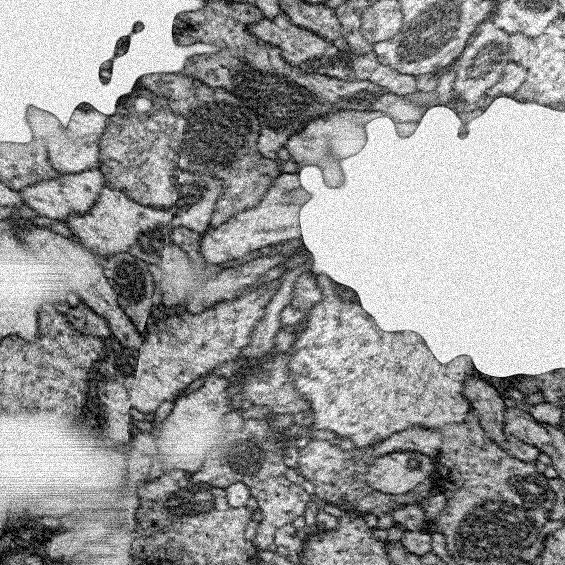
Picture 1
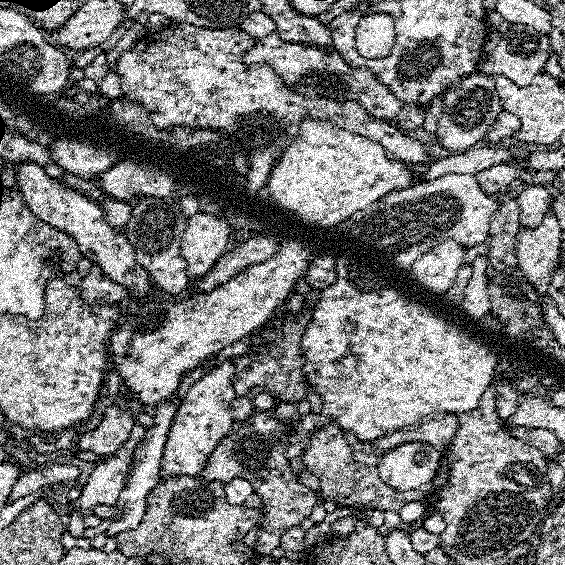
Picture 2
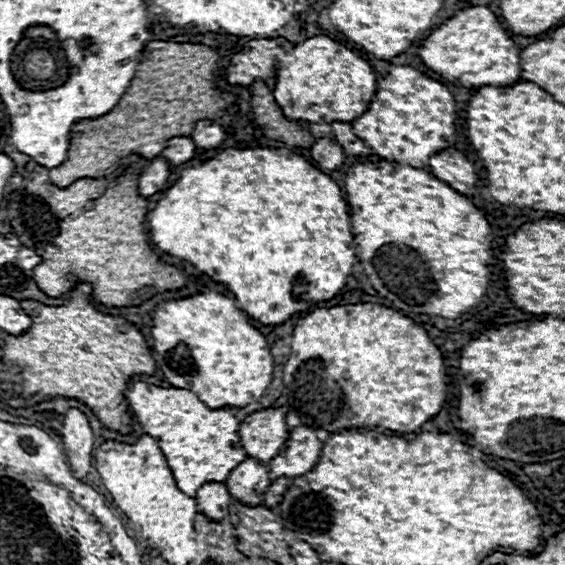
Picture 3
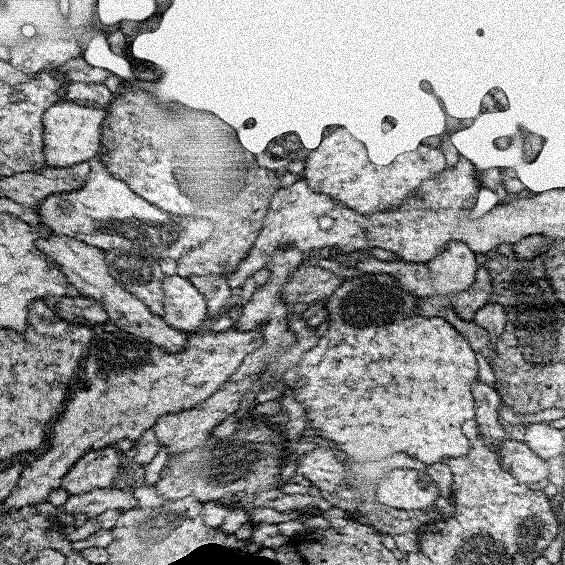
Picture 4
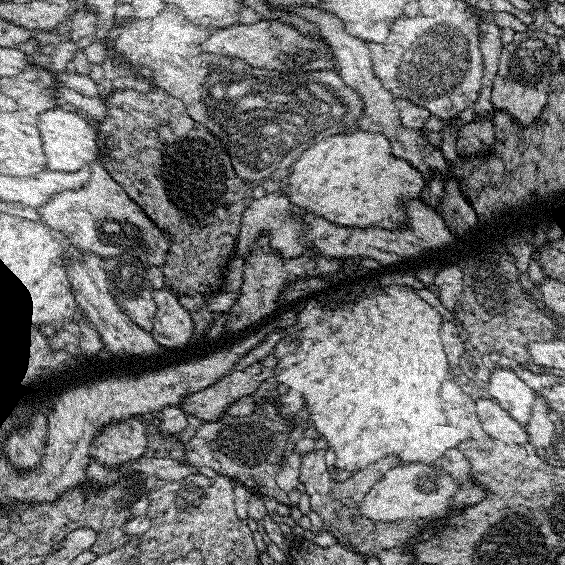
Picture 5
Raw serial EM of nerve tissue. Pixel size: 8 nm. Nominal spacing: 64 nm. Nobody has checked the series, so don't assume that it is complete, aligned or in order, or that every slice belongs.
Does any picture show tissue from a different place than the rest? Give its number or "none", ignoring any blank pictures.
3

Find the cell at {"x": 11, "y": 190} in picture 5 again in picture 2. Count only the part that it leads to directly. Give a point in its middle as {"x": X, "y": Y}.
{"x": 85, "y": 155}

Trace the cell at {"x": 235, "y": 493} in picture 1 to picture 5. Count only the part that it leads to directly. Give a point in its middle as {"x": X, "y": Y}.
{"x": 242, "y": 496}

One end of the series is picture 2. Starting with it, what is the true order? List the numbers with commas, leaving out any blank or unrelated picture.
2, 1, 4, 5

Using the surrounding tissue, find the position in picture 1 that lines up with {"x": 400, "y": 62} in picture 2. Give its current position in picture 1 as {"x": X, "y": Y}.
{"x": 408, "y": 36}

